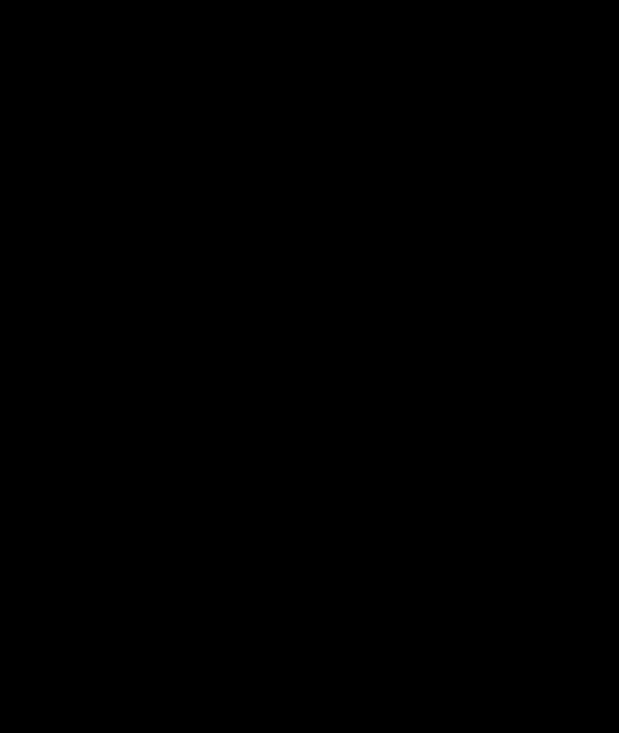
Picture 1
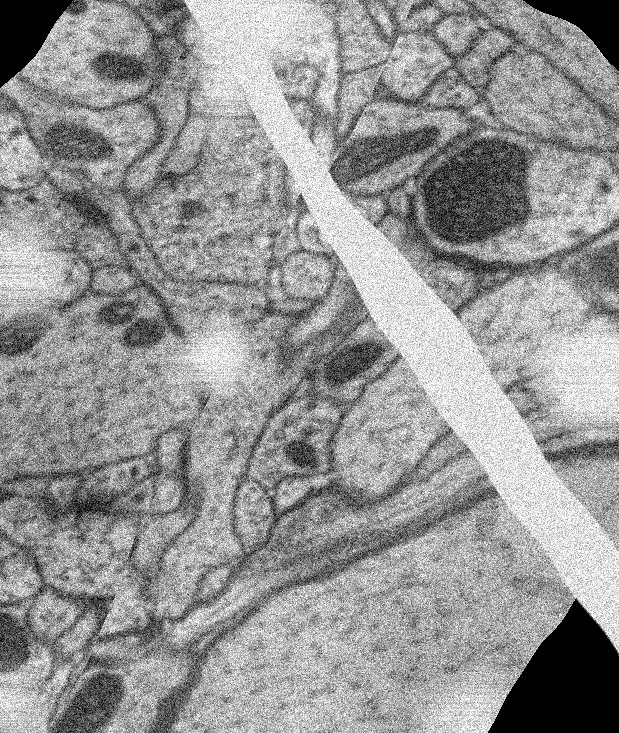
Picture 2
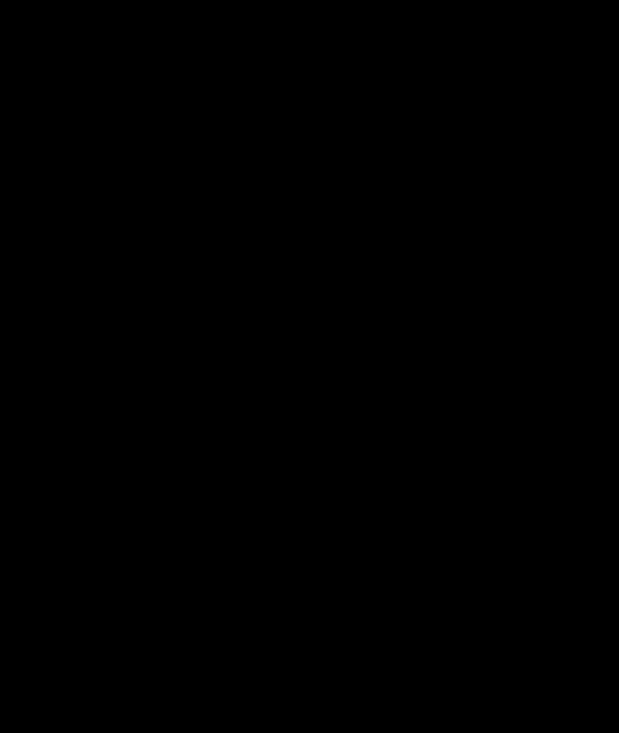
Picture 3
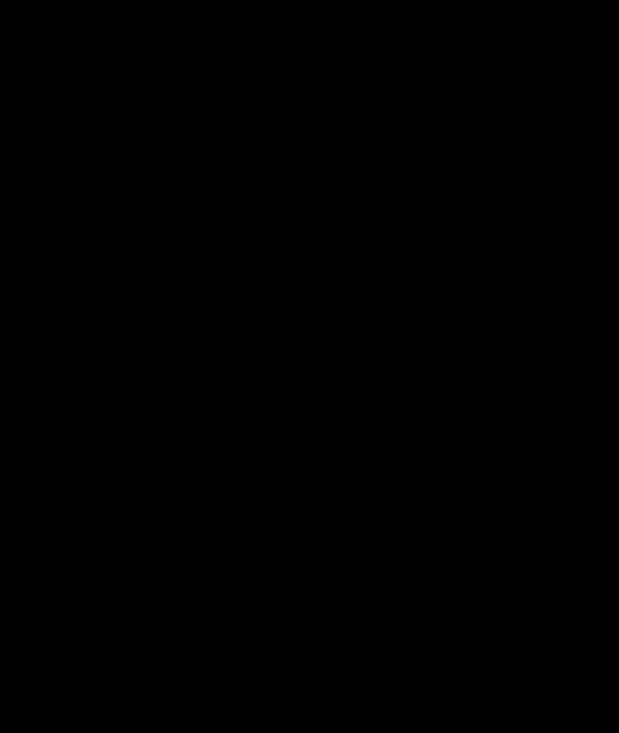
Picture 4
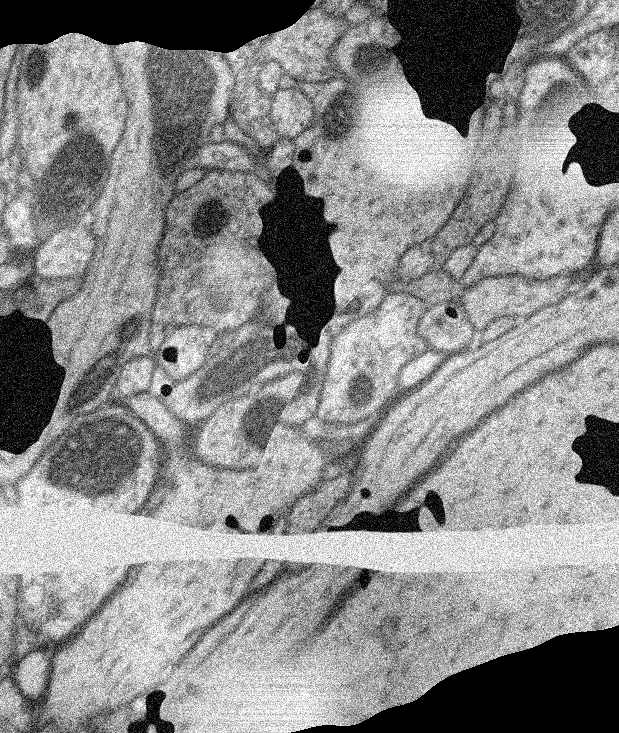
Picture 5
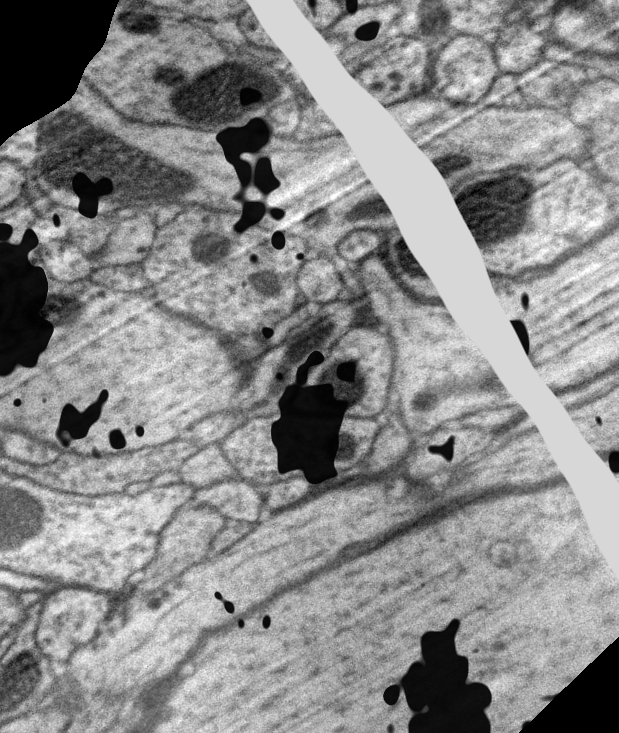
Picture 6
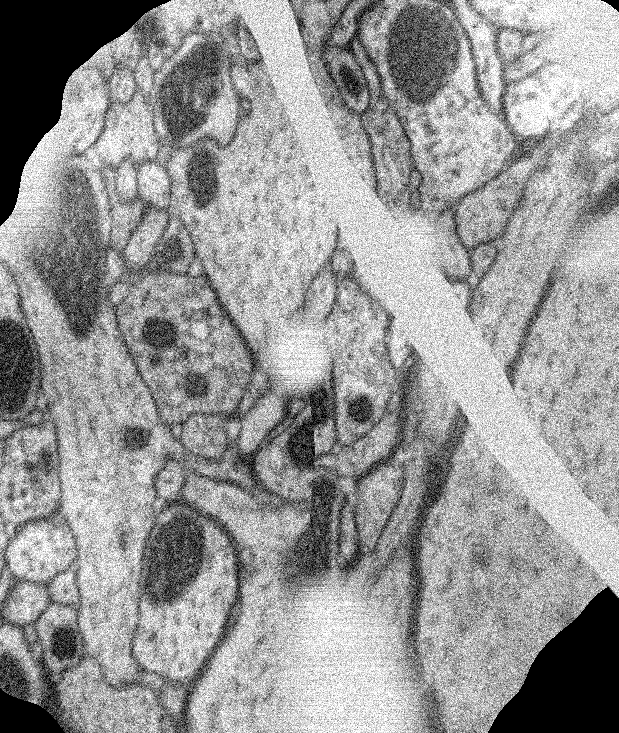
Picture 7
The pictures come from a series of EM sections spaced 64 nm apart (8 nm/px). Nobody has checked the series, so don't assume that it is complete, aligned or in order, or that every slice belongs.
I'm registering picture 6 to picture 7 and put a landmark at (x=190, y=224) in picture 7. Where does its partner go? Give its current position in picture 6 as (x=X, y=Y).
(x=108, y=295)

